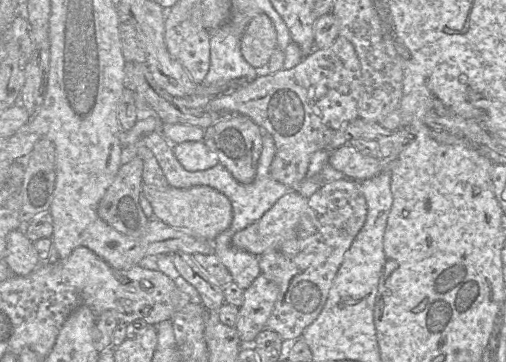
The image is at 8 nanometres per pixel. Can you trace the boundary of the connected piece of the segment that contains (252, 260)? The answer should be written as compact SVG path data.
M232 231L218 235L213 241L214 252L231 273L233 282L245 290L261 274L260 257L233 247L232 236Z

